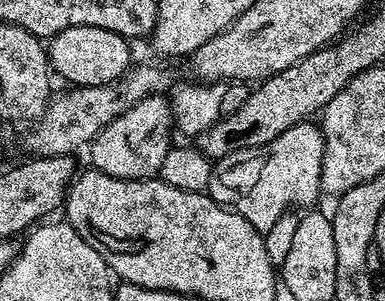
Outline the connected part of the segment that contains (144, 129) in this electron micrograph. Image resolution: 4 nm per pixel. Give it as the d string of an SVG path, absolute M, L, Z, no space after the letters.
M165 95L149 96L136 106L124 110L88 145L90 160L95 169L121 180L148 180L158 176L164 156L172 147L170 131L176 128L171 101Z

